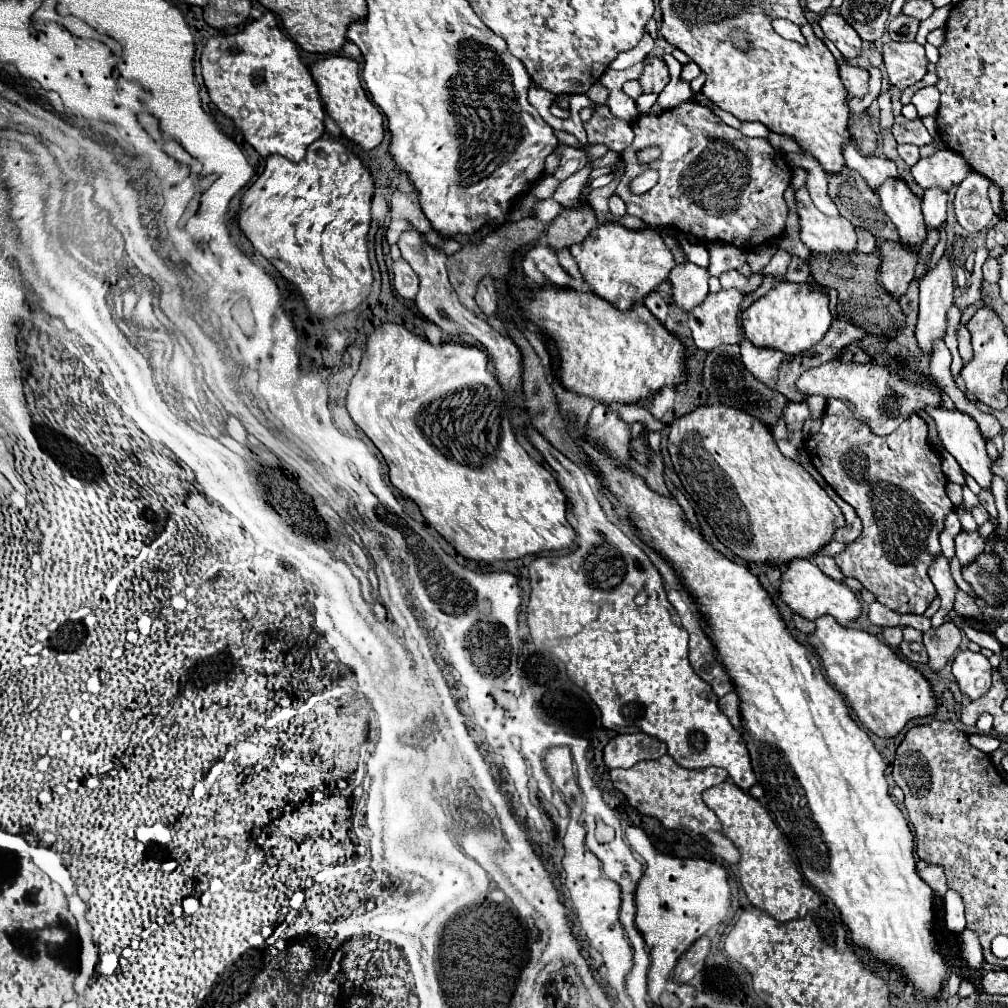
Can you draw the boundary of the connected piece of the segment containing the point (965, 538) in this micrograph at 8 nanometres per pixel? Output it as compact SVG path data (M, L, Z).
M962 531L956 537L956 557L960 559L962 567L974 563L984 553L984 545L986 545L986 541L978 535L978 531L974 531L974 533Z

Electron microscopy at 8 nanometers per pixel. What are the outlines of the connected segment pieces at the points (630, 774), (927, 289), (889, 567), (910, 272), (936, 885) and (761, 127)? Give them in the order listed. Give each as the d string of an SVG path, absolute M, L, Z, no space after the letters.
M664 755L654 761L640 761L630 769L612 769L610 771L612 785L622 791L628 799L628 803L638 809L644 815L656 817L666 829L676 831L688 831L690 837L700 843L704 849L712 851L714 855L720 855L728 863L738 863L740 853L738 849L722 835L722 825L714 811L710 811L702 801L702 791L710 789L714 785L720 785L728 779L728 773L720 767L708 767L708 769L684 769L672 757Z
M944 255L936 269L924 275L920 281L920 313L916 323L916 341L920 343L920 351L924 355L932 355L932 347L938 339L946 335L946 315L952 307L952 291L954 291L954 277L950 269L948 255Z
M828 399L822 413L820 431L806 439L804 451L824 481L854 507L864 525L860 537L848 543L842 553L834 555L836 565L846 577L858 579L868 591L874 593L876 601L888 609L896 613L922 615L938 595L928 577L928 567L942 555L940 533L944 529L944 517L954 509L946 495L946 477L940 469L940 455L928 443L928 425L924 419L914 413L896 431L878 437L872 435L868 425L860 423L842 401Z
M880 241L880 253L882 253L882 265L880 265L882 285L892 297L900 299L900 295L906 293L910 281L914 279L918 255L902 249L894 241Z
M918 861L916 867L918 867L918 875L932 887L934 895L944 897L946 891L948 891L944 869L940 865L928 865L928 863L922 863L922 861Z
M752 121L752 123L744 123L740 127L740 131L744 135L750 135L750 137L770 137L770 129L764 125L764 123L758 123L758 121Z

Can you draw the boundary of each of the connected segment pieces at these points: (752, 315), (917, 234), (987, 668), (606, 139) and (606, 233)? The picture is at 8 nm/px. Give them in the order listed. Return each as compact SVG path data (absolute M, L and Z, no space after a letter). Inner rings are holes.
M776 283L764 297L756 299L742 311L742 327L752 345L778 349L784 355L796 355L812 349L826 335L830 323L832 313L828 309L828 297L810 283Z
M888 177L878 187L878 197L880 197L882 209L898 227L898 233L904 243L916 245L924 241L926 229L924 229L922 211L920 211L922 199L910 191L904 179Z
M970 649L960 651L954 657L952 673L960 685L960 691L970 699L980 699L992 687L992 665L982 653Z
M598 105L594 109L588 123L584 123L588 133L588 143L604 143L608 149L622 153L632 145L634 133L630 123L614 117L606 105Z
M604 223L598 225L596 231L592 231L592 235L588 235L582 243L572 243L568 251L574 257L584 283L600 299L620 311L644 301L644 297L654 291L658 283L668 279L668 273L674 267L672 251L652 227L630 231L614 223Z

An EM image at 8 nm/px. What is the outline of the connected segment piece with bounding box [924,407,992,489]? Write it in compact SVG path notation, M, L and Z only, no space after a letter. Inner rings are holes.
M924 407L924 411L936 421L938 435L940 435L946 451L958 461L958 465L960 465L968 475L972 475L982 489L990 487L990 481L992 481L990 463L992 463L992 461L990 461L990 457L986 455L986 441L984 441L984 437L982 437L980 429L978 429L978 423L976 423L970 415L966 415L966 413L958 411L958 409L952 409L952 411L950 411L950 409L944 409L944 407Z

